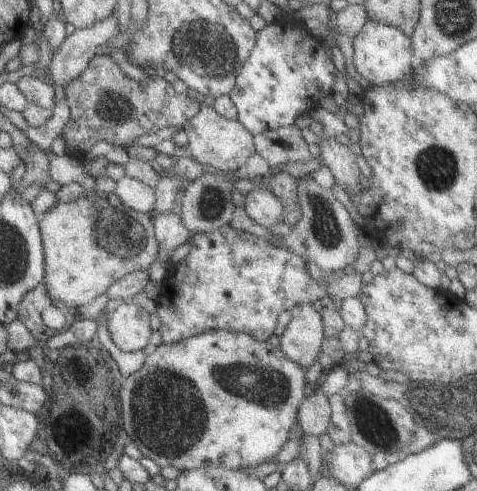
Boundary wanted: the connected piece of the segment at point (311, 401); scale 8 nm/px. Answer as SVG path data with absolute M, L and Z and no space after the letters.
M314 391L305 397L296 410L296 425L304 434L320 436L326 433L329 426L330 406L328 399Z

